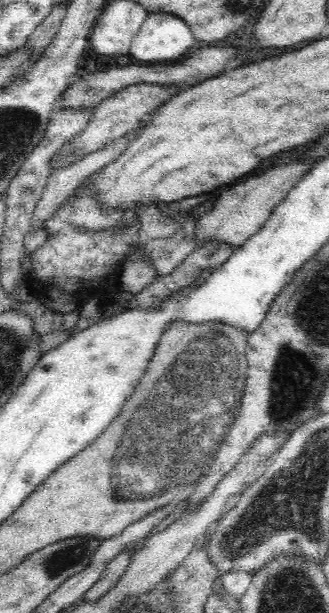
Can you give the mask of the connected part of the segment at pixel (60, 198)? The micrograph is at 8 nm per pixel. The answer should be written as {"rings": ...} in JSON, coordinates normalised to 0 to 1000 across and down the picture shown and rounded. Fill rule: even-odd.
{"rings":[[[401,212],[383,222],[353,227],[347,233],[325,240],[283,246],[243,261],[228,261],[219,268],[179,274],[143,289],[143,299],[125,325],[106,334],[106,344],[94,351],[88,375],[116,370],[137,370],[140,361],[173,344],[173,339],[210,321],[210,315],[225,310],[249,292],[267,285],[283,285],[356,259],[362,253],[395,237],[395,230],[416,222],[419,212]]]}

